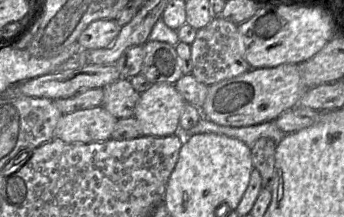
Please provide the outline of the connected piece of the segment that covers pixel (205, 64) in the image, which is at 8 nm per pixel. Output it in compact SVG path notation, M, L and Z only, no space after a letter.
M214 16L203 28L197 30L195 40L191 46L192 71L191 74L206 85L214 85L222 80L241 75L251 69L243 57L241 37L238 25Z

